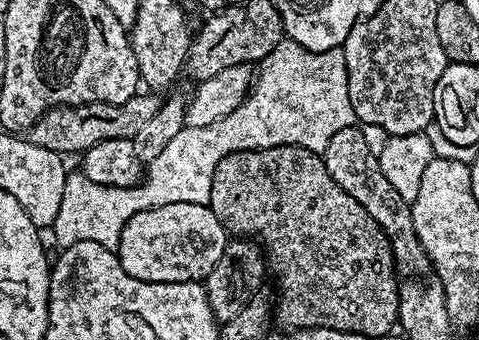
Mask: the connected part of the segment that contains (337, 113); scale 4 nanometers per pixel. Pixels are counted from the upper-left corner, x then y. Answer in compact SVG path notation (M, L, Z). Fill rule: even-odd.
M283 40L272 53L261 63L253 83L252 92L228 116L208 124L204 128L186 126L168 140L168 148L160 152L160 156L149 159L144 170L144 177L137 186L105 186L92 184L81 172L70 172L66 175L64 197L60 200L60 212L56 212L56 220L52 227L54 238L59 247L80 244L84 240L92 240L105 250L117 251L120 232L124 232L124 224L136 216L136 212L144 212L148 208L156 208L164 204L207 204L212 192L212 176L216 172L216 164L224 160L224 156L235 154L241 150L263 150L273 146L303 146L305 150L325 151L328 140L340 132L340 128L355 125L356 119L348 94L348 68L345 67L345 52L342 48L312 52L289 40Z

